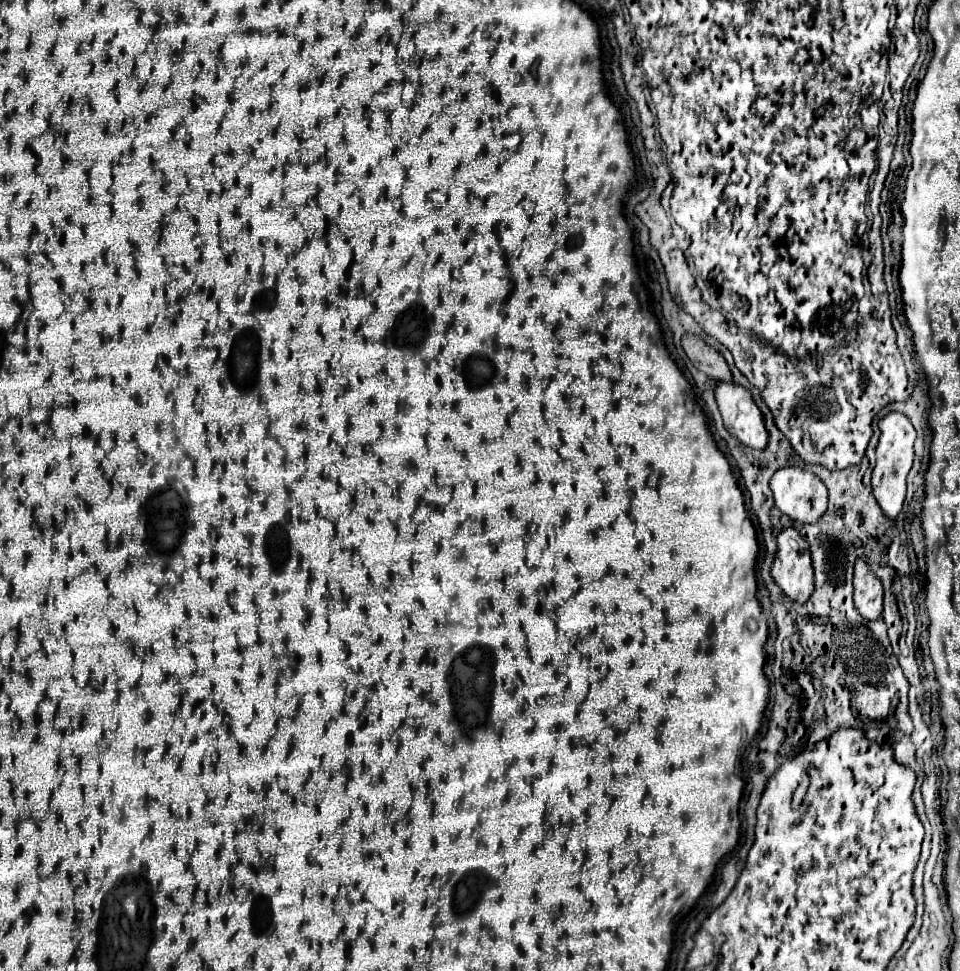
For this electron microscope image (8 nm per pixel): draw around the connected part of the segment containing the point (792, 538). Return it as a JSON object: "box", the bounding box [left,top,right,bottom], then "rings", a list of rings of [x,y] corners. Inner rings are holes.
{"box":[772,529,814,603],"rings":[[[784,529],[778,535],[778,553],[772,577],[784,595],[794,603],[808,603],[814,593],[810,547],[796,529]]]}

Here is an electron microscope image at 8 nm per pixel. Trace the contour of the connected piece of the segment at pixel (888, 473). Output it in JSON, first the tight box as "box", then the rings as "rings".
{"box":[872,413,916,521],"rings":[[[890,413],[888,417],[884,417],[880,421],[880,431],[882,435],[876,447],[876,467],[872,471],[872,491],[874,491],[874,497],[878,499],[878,505],[882,507],[882,513],[890,521],[894,521],[898,513],[902,511],[902,505],[906,499],[906,477],[912,469],[916,431],[902,413]]]}

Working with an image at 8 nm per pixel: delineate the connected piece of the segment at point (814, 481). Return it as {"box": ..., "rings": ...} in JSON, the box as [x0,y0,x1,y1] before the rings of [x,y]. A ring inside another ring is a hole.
{"box":[772,467,828,525],"rings":[[[798,467],[780,469],[772,481],[776,507],[800,525],[816,523],[828,507],[828,489],[810,471]]]}

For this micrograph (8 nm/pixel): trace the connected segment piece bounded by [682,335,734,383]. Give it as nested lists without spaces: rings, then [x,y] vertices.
[[[686,335],[682,339],[682,347],[684,347],[688,359],[694,363],[694,367],[698,371],[702,371],[704,375],[708,375],[710,379],[714,379],[716,383],[720,379],[728,379],[730,383],[734,381],[732,373],[730,373],[730,369],[726,365],[726,361],[712,347],[708,347],[704,341],[700,341],[698,337]]]

